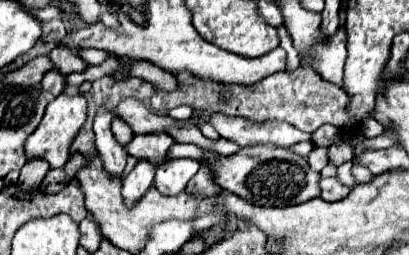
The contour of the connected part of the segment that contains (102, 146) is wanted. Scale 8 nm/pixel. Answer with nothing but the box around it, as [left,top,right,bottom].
[94,109,128,175]

